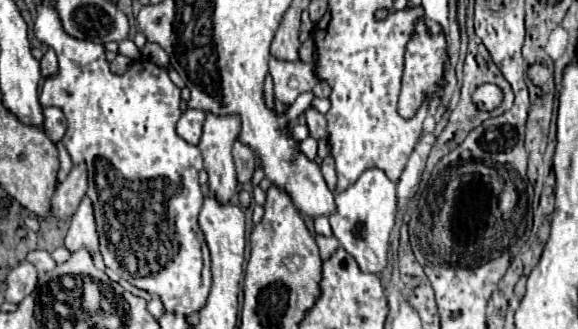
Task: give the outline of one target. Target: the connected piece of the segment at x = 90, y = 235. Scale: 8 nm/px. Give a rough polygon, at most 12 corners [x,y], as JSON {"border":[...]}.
{"border":[[92,201],[72,217],[64,247],[98,253]]}

